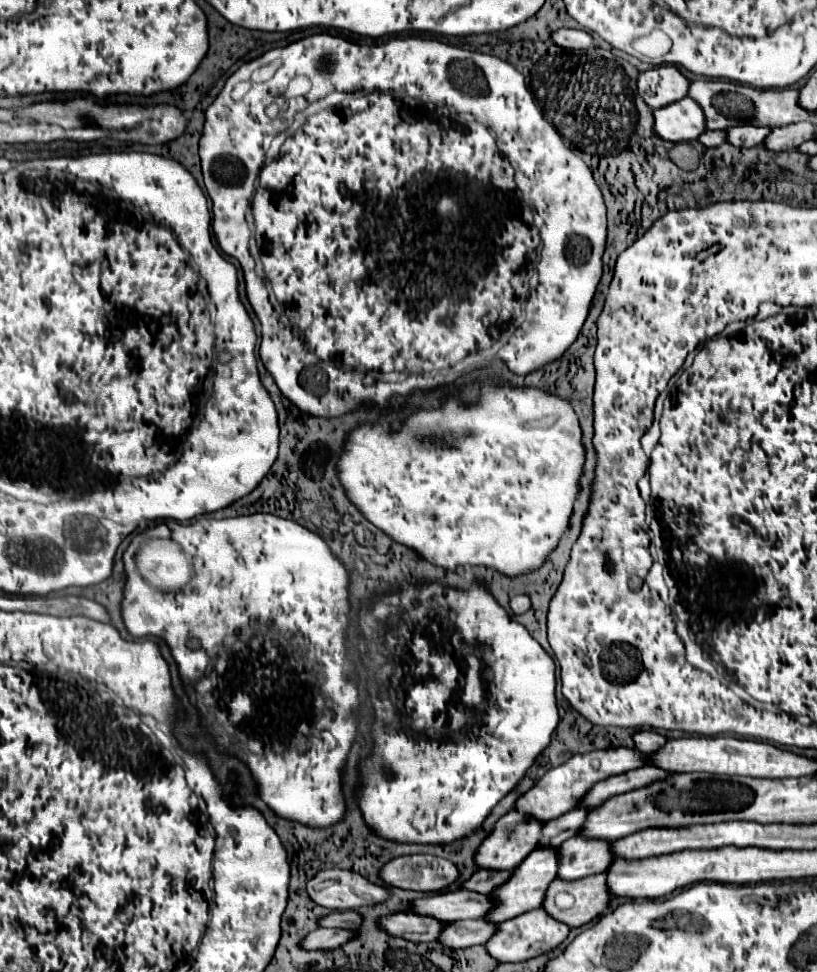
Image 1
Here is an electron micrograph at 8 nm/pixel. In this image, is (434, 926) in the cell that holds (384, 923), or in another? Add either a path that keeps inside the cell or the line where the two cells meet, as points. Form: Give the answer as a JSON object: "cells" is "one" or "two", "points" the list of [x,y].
{"cells":"one","points":[[409,926]]}

